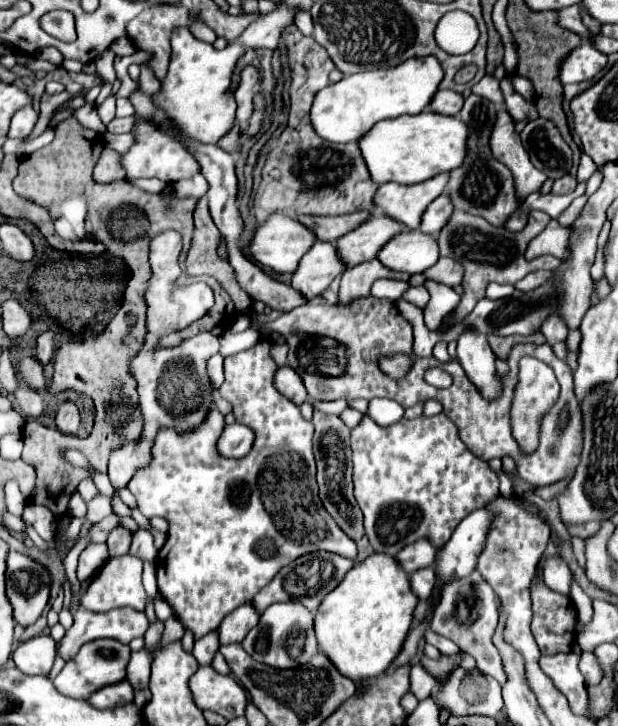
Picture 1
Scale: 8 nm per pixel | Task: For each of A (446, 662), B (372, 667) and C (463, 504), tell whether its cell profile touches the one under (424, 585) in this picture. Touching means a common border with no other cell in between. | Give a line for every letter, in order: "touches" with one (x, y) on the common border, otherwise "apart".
A: apart
B: touches (412, 588)
C: apart

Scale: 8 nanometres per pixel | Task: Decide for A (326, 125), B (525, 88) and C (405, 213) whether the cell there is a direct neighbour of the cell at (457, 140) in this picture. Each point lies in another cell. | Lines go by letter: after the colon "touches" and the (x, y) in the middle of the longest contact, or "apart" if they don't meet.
A: touches (390, 118)
B: apart
C: touches (416, 182)

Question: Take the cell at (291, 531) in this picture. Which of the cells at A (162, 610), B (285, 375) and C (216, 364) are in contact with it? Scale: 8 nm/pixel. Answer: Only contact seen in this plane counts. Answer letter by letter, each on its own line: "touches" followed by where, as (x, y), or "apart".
A: touches (167, 603)
B: touches (282, 393)
C: touches (223, 373)

